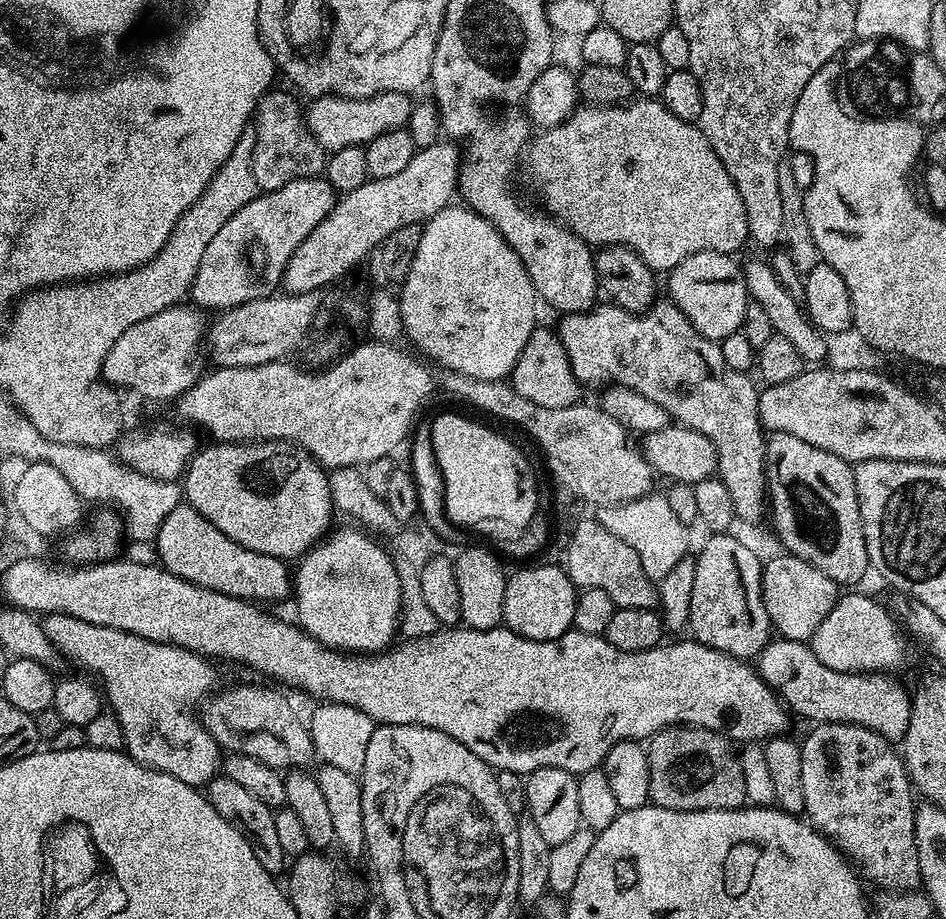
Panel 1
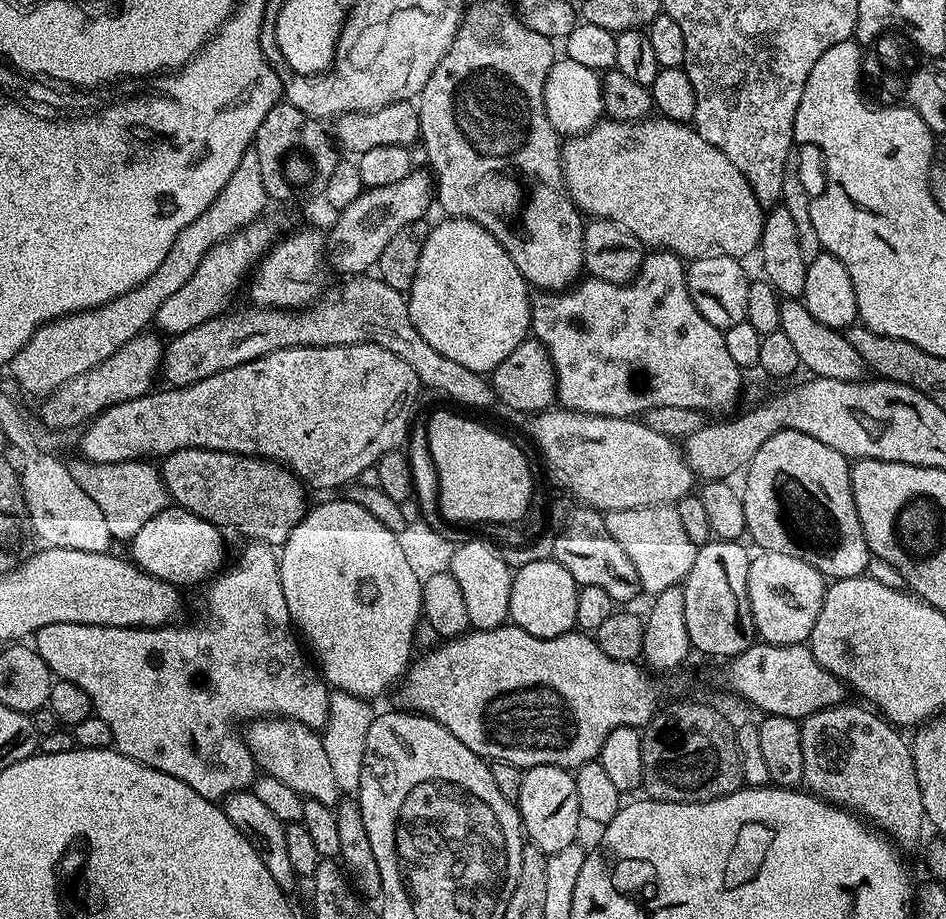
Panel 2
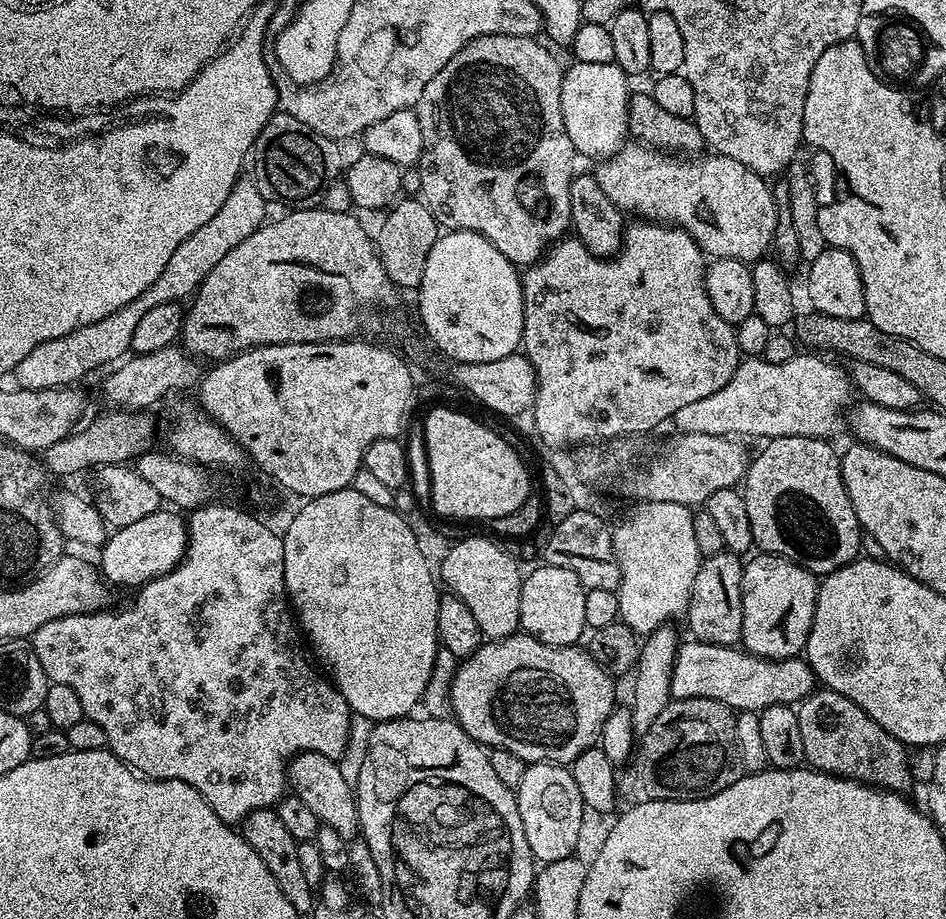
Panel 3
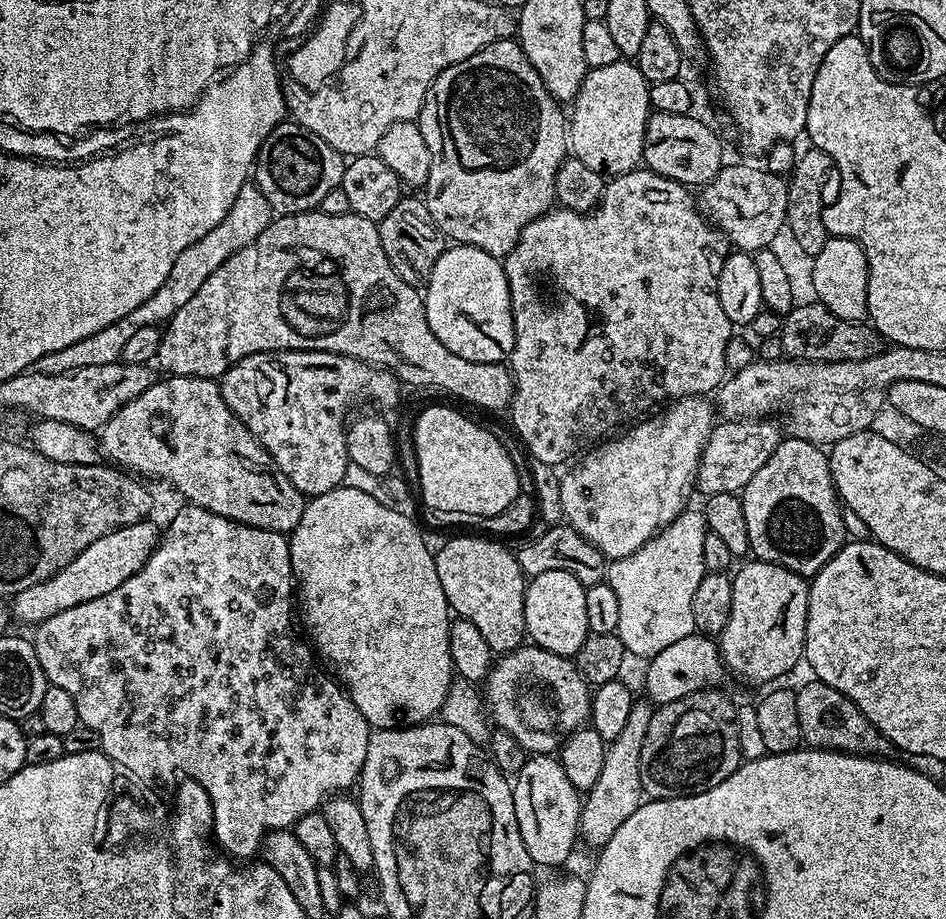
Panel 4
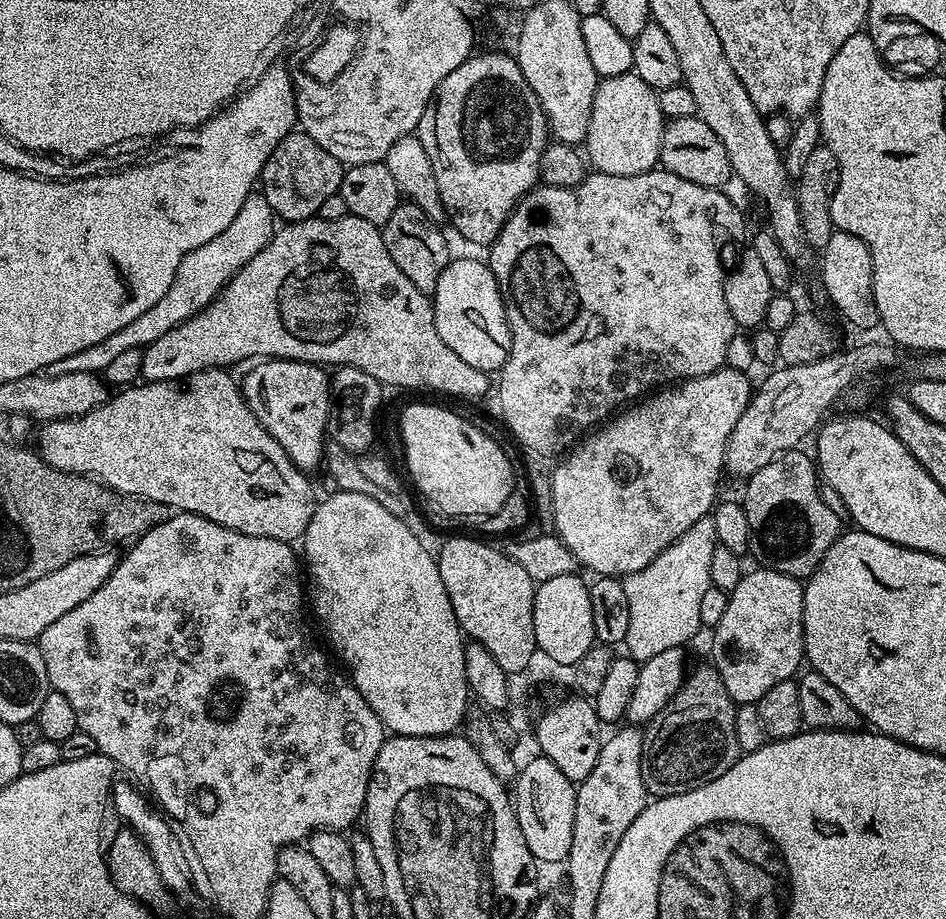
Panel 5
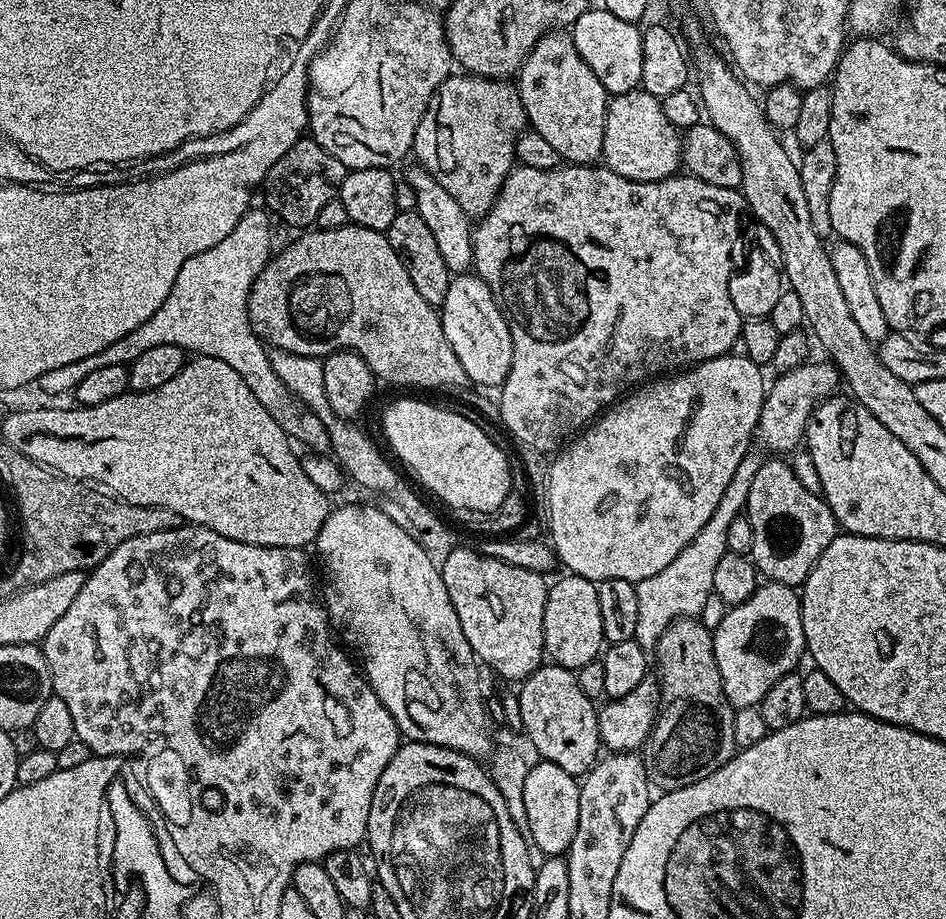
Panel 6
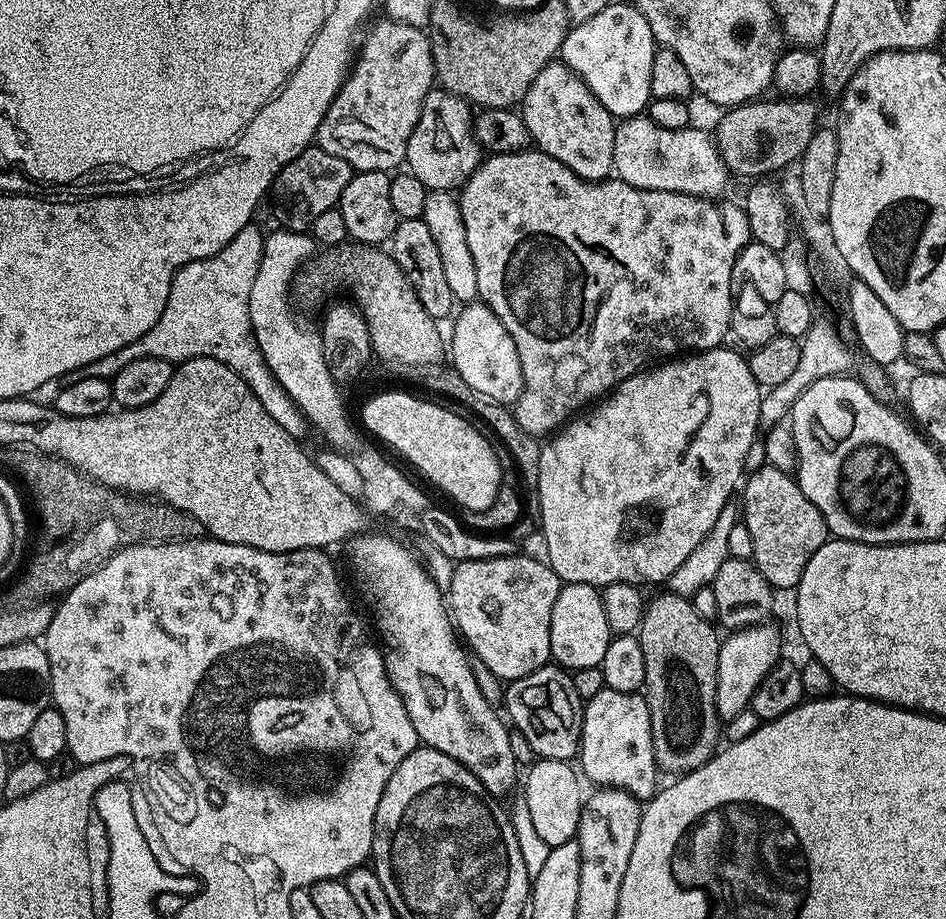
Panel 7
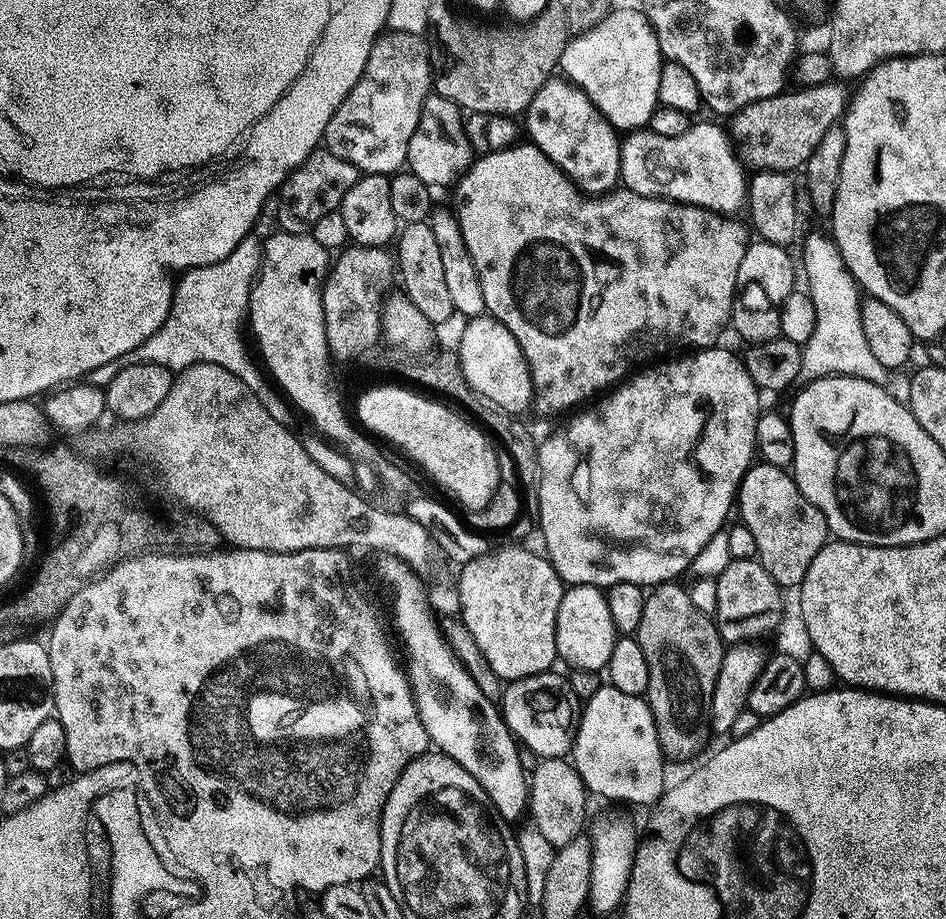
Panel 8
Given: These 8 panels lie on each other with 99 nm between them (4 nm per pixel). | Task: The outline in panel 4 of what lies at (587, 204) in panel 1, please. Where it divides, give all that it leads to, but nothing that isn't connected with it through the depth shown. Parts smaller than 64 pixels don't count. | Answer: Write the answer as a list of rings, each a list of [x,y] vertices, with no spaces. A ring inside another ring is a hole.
[[[725,163],[720,173],[709,184],[703,185],[698,200],[709,221],[722,233],[733,249],[753,254],[769,247],[778,228],[786,223],[788,181],[783,176],[761,174],[748,176],[744,168]]]

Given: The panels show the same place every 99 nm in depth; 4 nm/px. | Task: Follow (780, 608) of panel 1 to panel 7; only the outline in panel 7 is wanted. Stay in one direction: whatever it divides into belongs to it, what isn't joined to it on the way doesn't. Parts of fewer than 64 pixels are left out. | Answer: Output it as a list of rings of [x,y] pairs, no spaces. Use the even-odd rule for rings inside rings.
[[[757,622],[751,626],[745,626],[739,630],[732,630],[723,637],[720,653],[718,654],[718,682],[716,683],[716,712],[725,721],[734,718],[743,708],[749,707],[752,696],[758,690],[758,686],[770,674],[770,670],[776,664],[781,663],[780,656],[780,632],[769,622]]]

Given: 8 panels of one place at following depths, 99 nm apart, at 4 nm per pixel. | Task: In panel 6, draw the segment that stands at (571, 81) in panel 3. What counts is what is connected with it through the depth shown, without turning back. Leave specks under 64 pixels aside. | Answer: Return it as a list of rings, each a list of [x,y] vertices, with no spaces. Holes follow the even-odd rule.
[[[640,88],[609,99],[602,160],[607,168],[622,174],[622,178],[654,182],[675,176],[681,171],[682,136],[670,122],[666,122],[660,102],[661,97],[651,96]]]

